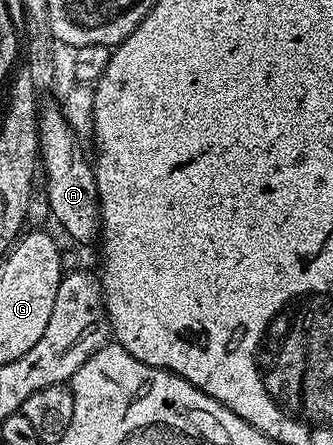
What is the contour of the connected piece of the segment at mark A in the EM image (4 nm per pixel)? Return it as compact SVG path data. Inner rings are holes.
M47 107L38 112L39 153L41 170L47 175L49 209L51 219L63 226L63 231L79 243L91 243L100 238L99 194L95 180L94 166L83 156L79 148L79 139L73 128L67 124L63 111L59 107Z

